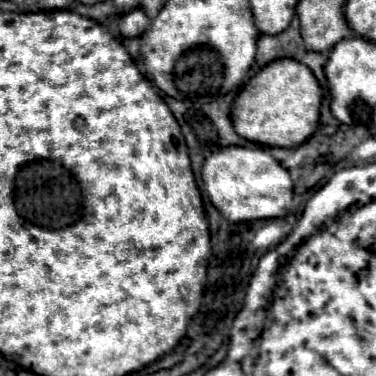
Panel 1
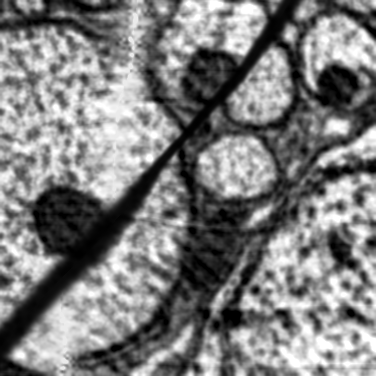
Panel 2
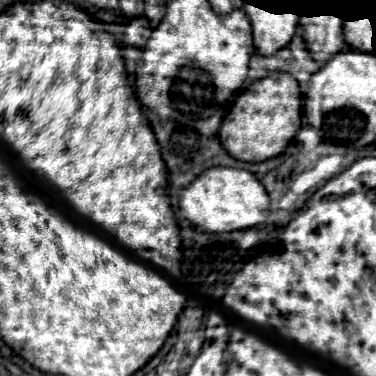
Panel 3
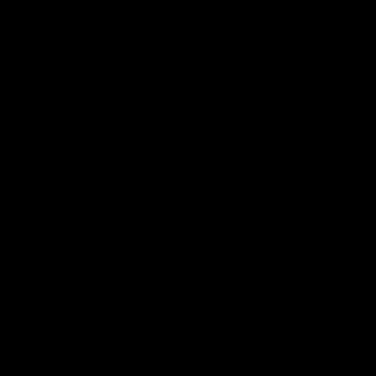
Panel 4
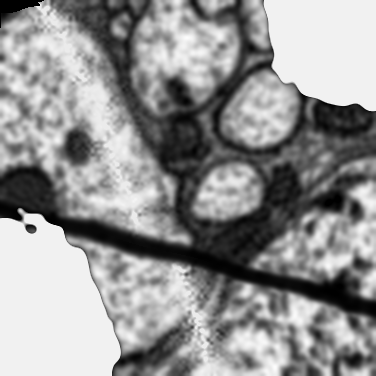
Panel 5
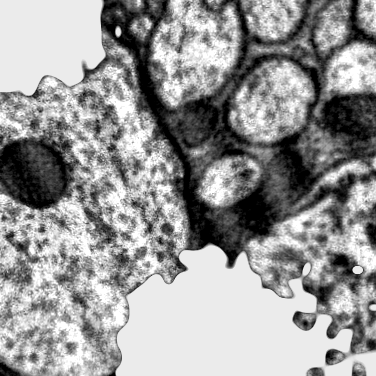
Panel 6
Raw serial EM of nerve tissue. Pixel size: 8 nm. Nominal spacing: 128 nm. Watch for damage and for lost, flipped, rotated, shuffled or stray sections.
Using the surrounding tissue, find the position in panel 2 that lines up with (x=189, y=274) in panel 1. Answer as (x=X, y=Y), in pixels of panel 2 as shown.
(x=168, y=244)

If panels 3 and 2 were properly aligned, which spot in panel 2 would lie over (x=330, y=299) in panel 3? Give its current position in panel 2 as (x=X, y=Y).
(x=331, y=254)

